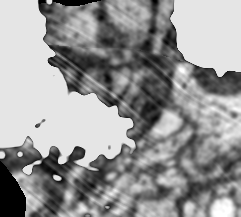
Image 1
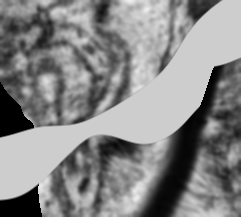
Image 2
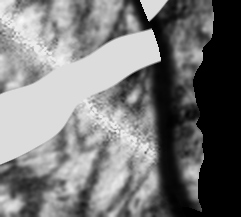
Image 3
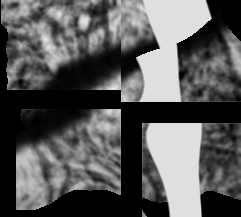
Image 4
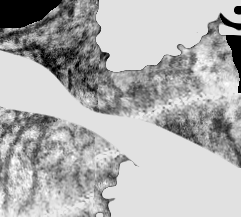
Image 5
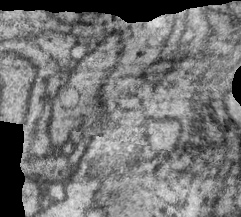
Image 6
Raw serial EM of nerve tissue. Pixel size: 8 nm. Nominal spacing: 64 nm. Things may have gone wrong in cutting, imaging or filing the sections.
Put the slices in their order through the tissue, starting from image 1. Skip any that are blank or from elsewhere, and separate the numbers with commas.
1, 3, 2, 6, 4, 5

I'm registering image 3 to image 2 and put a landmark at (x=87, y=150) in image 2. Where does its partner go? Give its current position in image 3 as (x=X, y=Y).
(x=93, y=138)

